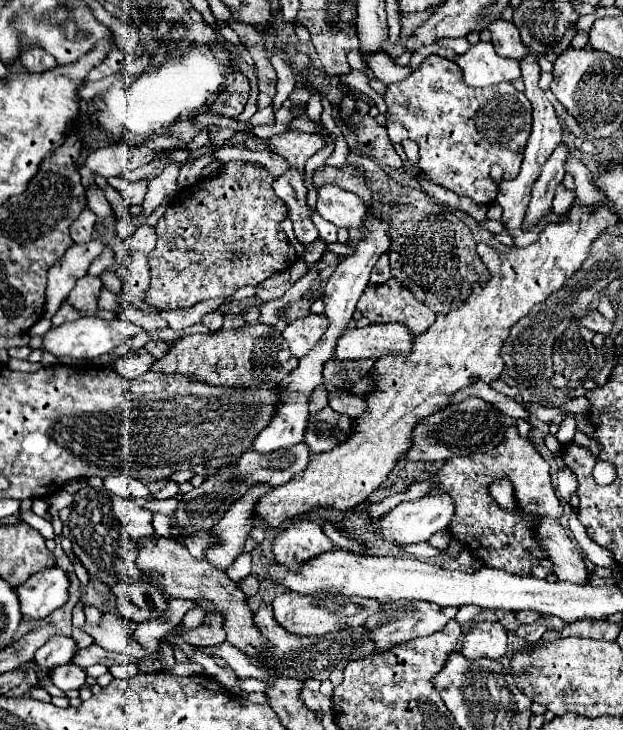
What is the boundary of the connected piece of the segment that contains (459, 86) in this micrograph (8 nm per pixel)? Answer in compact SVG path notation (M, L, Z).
M428 55L422 65L412 71L404 81L388 85L384 101L388 105L386 129L390 141L400 143L404 139L412 139L420 147L420 159L416 163L418 169L414 169L412 165L404 165L404 171L410 177L424 175L424 179L446 187L458 195L466 195L478 205L490 205L498 193L498 185L490 179L490 167L494 163L500 165L504 169L504 179L514 179L520 173L524 145L532 127L532 107L526 95L514 89L512 83L496 85L496 93L492 87L470 87L464 81L462 69L454 61L440 55Z

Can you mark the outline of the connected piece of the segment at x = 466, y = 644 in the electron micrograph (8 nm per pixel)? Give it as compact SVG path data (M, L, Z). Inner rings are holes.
M476 623L464 635L462 653L466 659L500 659L506 653L506 629L502 623Z

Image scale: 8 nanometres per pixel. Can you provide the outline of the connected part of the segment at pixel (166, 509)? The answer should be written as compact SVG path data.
M176 495L176 497L170 497L170 499L154 499L154 501L146 503L144 507L152 513L162 513L162 515L172 517L176 513L176 505L180 505L180 501L182 501L182 495Z

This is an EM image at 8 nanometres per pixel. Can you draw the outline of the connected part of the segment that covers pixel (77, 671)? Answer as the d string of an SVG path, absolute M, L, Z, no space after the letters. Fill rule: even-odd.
M68 663L68 665L54 669L50 673L50 679L58 689L70 691L70 689L80 689L86 683L86 673L84 673L84 669Z

